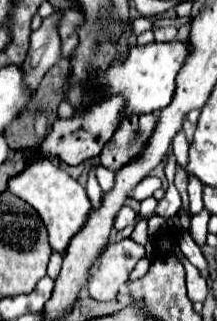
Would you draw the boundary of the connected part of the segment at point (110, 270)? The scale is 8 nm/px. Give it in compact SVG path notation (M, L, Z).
M130 238L110 244L102 252L98 270L92 274L92 278L88 282L90 298L94 298L98 302L112 300L118 294L120 286L128 282L128 276L130 276L132 268L136 266L136 262L144 256L146 256L144 246L136 244Z

